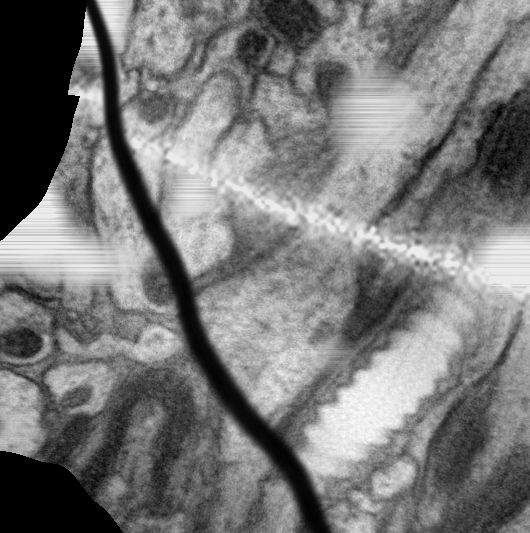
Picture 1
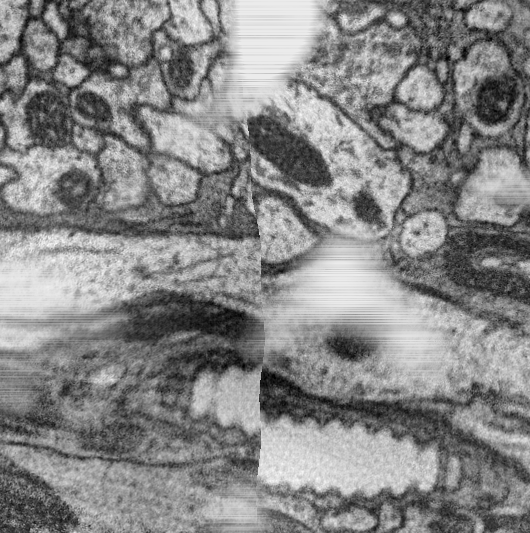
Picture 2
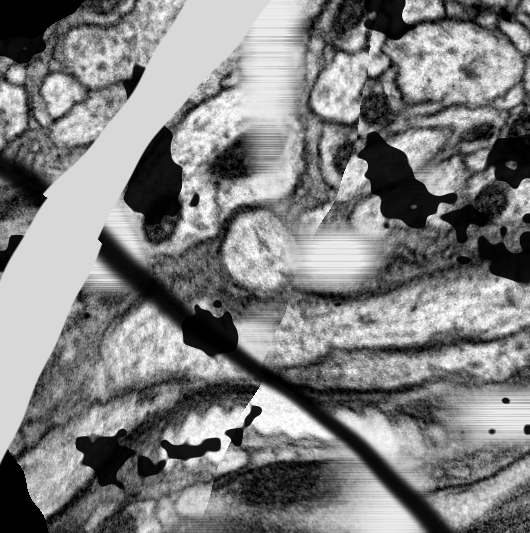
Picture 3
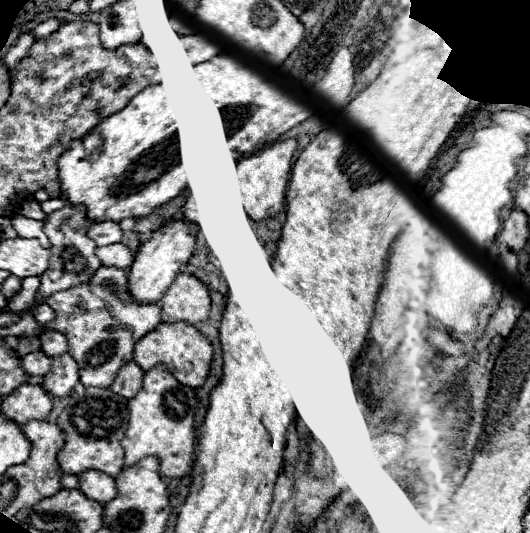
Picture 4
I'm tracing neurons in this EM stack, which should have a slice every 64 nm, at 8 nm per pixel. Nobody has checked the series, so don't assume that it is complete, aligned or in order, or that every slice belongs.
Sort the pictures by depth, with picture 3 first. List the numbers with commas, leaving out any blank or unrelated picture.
3, 1, 2, 4

